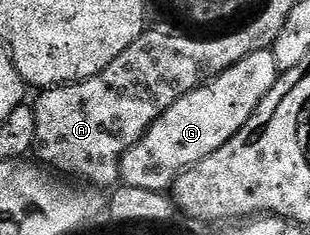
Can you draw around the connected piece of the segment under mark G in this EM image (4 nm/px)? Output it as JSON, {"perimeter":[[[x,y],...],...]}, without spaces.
{"perimeter":[[[264,49],[255,51],[255,55],[247,55],[247,59],[239,59],[235,67],[227,67],[227,71],[206,85],[183,95],[183,99],[167,107],[167,111],[151,123],[143,139],[123,155],[121,181],[131,187],[143,187],[143,191],[165,193],[184,169],[190,169],[195,163],[207,159],[207,155],[219,151],[223,143],[244,127],[271,87],[275,87],[278,76],[272,49]]]}

